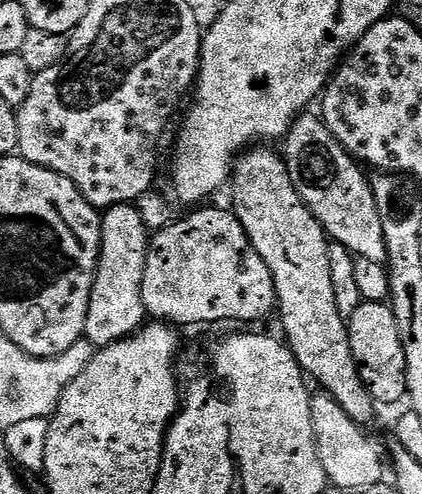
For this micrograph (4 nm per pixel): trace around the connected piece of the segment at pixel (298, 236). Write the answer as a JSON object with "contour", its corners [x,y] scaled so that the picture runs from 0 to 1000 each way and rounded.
{"contour":[[[592,298],[562,312],[550,336],[540,385],[555,397],[550,429],[569,443],[597,500],[635,532],[659,599],[656,640],[668,640],[673,688],[697,715],[718,757],[756,771],[851,864],[886,844],[891,816],[848,757],[834,719],[829,668],[796,621],[787,589],[787,553],[777,549],[777,508],[784,490],[763,453],[711,403],[678,344],[675,324],[640,298]]]}

